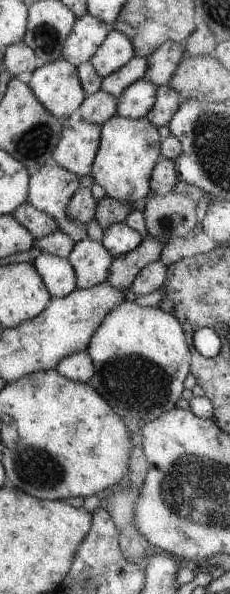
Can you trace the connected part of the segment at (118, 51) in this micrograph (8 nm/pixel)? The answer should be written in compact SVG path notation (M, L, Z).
M112 30L89 61L103 79L122 68L134 56L130 39L124 33Z

